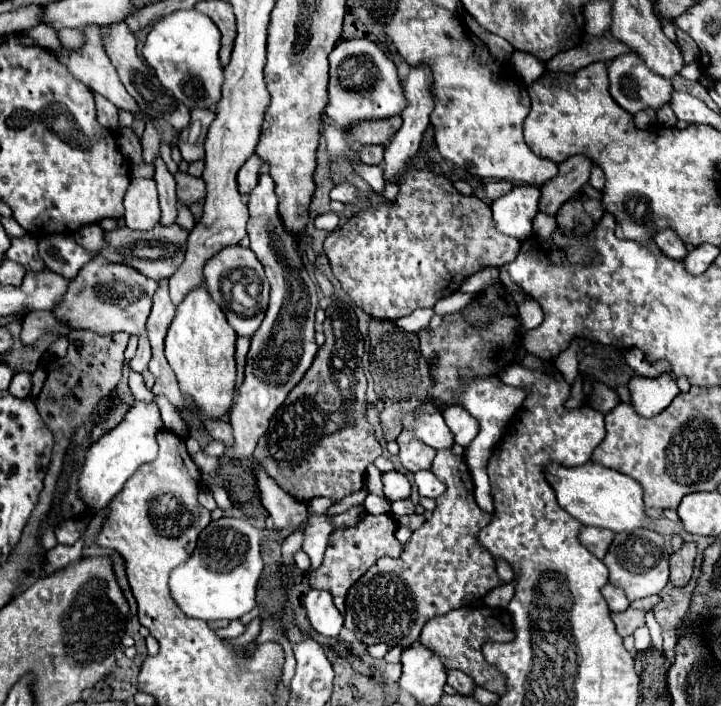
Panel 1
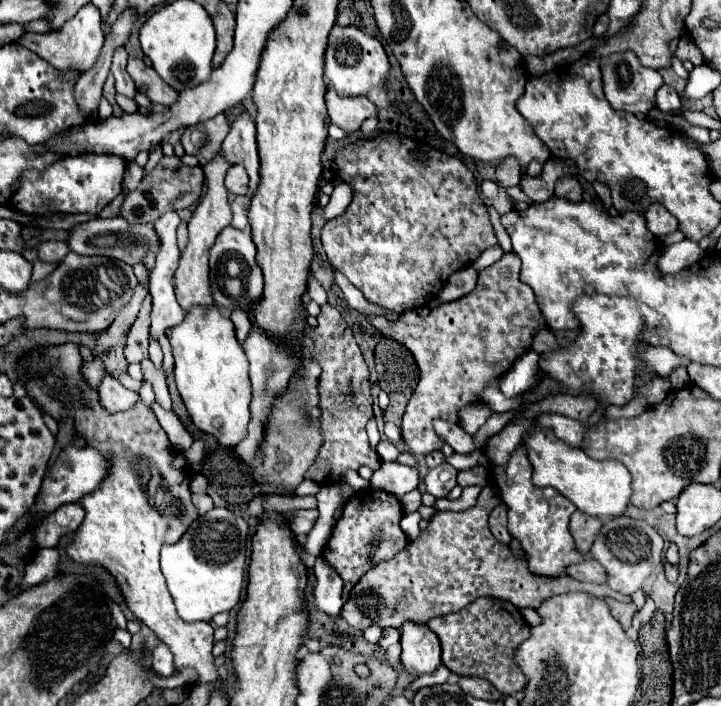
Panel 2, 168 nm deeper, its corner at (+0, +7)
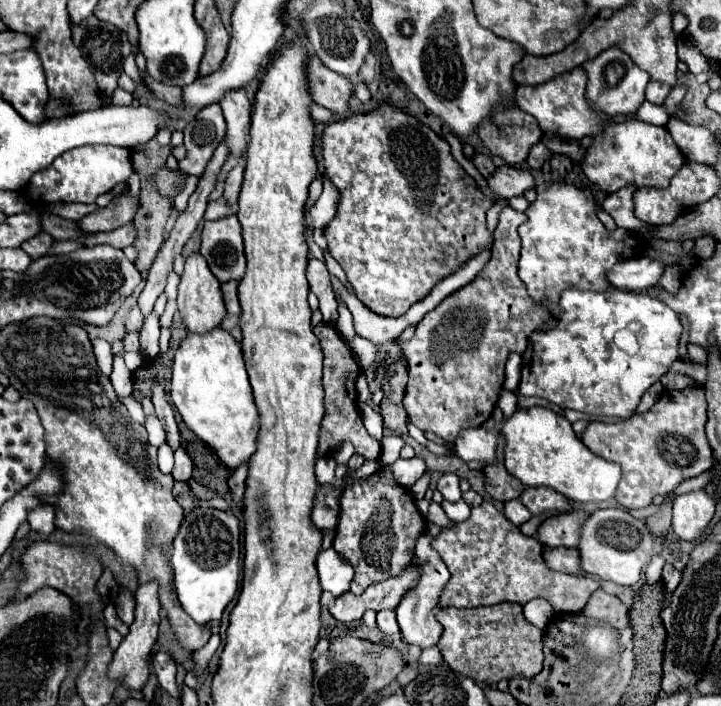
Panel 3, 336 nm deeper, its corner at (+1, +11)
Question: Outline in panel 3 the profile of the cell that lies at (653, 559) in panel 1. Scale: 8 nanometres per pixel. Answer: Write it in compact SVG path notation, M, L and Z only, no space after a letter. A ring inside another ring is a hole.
M608 508L608 510L596 510L584 520L578 552L584 572L598 574L600 578L612 580L622 586L634 586L640 580L642 568L650 562L654 554L654 544L652 544L652 534L646 528L644 520L636 520L634 516L630 516L620 508Z

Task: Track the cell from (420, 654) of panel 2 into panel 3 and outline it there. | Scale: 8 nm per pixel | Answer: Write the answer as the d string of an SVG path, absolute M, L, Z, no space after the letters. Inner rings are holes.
M422 534L416 542L414 548L414 564L420 568L420 580L414 586L414 590L410 590L398 604L396 608L396 620L400 626L402 636L406 638L408 644L416 644L420 648L430 648L436 646L442 634L442 626L434 616L434 608L438 606L438 598L446 586L446 582L450 580L450 572L446 568L446 564L442 562L442 558L438 556L438 552L430 546L432 536L430 534Z

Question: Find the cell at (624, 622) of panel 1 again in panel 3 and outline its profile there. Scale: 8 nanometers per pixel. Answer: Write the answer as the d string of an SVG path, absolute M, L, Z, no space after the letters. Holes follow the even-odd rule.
M604 590L594 592L586 602L586 606L582 608L582 612L590 618L612 624L618 630L628 626L628 608L616 596L606 594Z

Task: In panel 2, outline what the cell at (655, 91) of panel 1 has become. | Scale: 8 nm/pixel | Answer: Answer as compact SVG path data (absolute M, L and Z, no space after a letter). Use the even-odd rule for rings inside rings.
M621 52L621 54L609 54L601 58L601 74L603 74L603 90L609 104L617 110L625 110L631 114L643 112L647 114L651 108L655 108L655 92L663 86L663 78L657 70L647 68L635 58L635 52Z

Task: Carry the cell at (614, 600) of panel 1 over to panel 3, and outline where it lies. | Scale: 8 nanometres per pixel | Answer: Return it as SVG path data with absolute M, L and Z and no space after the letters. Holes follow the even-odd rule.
M542 548L546 566L564 574L580 574L580 560L576 548Z

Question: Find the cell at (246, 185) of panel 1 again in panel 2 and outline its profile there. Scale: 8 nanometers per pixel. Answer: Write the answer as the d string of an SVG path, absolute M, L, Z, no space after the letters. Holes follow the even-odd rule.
M241 164L231 166L229 172L227 172L227 178L225 178L227 190L237 194L237 196L245 196L247 194L247 184L249 184L249 176L247 176L245 168Z

